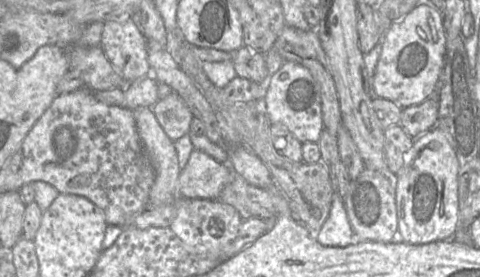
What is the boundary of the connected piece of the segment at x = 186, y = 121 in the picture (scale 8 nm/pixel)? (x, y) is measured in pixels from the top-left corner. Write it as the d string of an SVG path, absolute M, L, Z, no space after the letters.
M176 92L158 100L152 111L172 141L189 134L194 116L185 101Z

